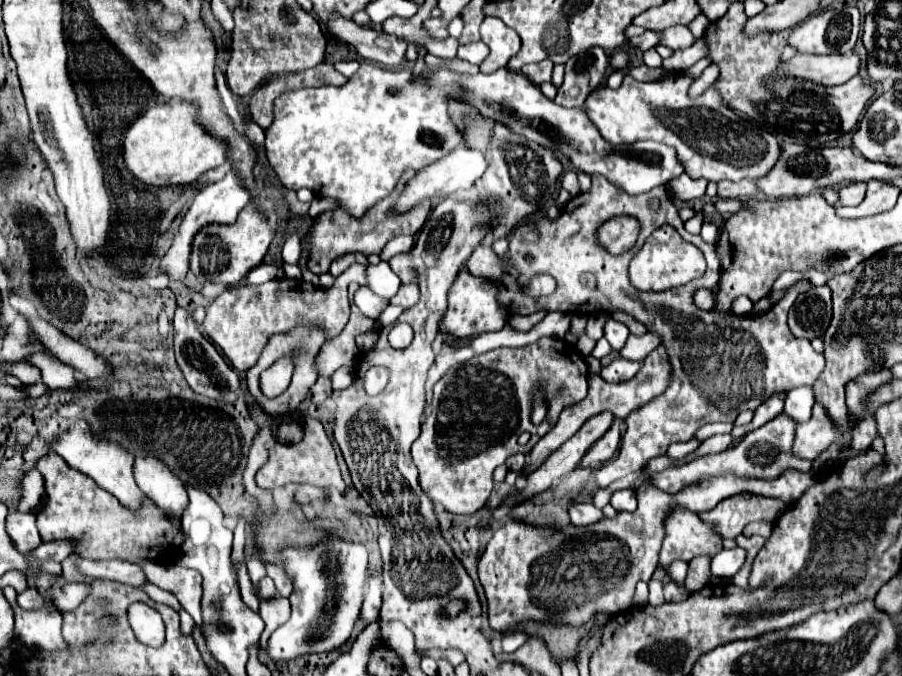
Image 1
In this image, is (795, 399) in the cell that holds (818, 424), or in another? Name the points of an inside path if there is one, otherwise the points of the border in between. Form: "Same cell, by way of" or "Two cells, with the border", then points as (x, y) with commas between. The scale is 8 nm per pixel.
Two cells, with the border (797, 423), (807, 421), (807, 419), (811, 418), (811, 413), (814, 404), (816, 403)

